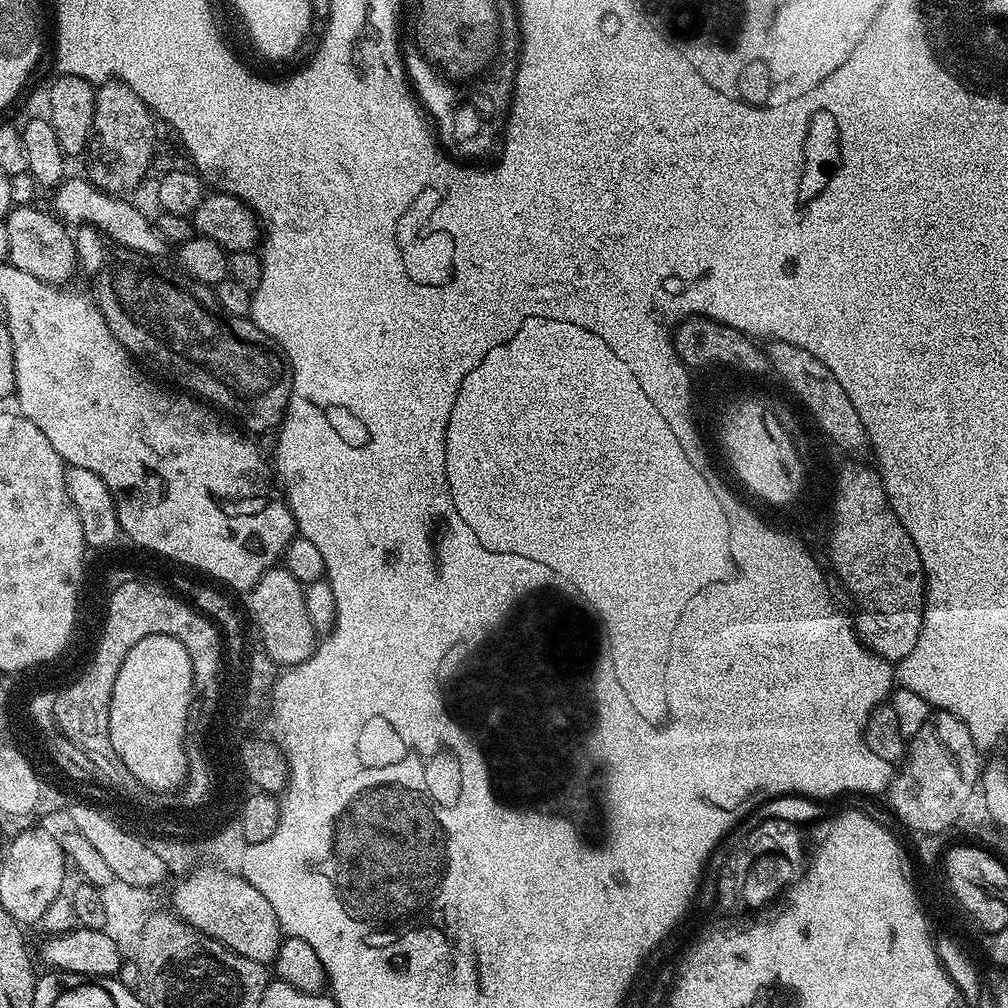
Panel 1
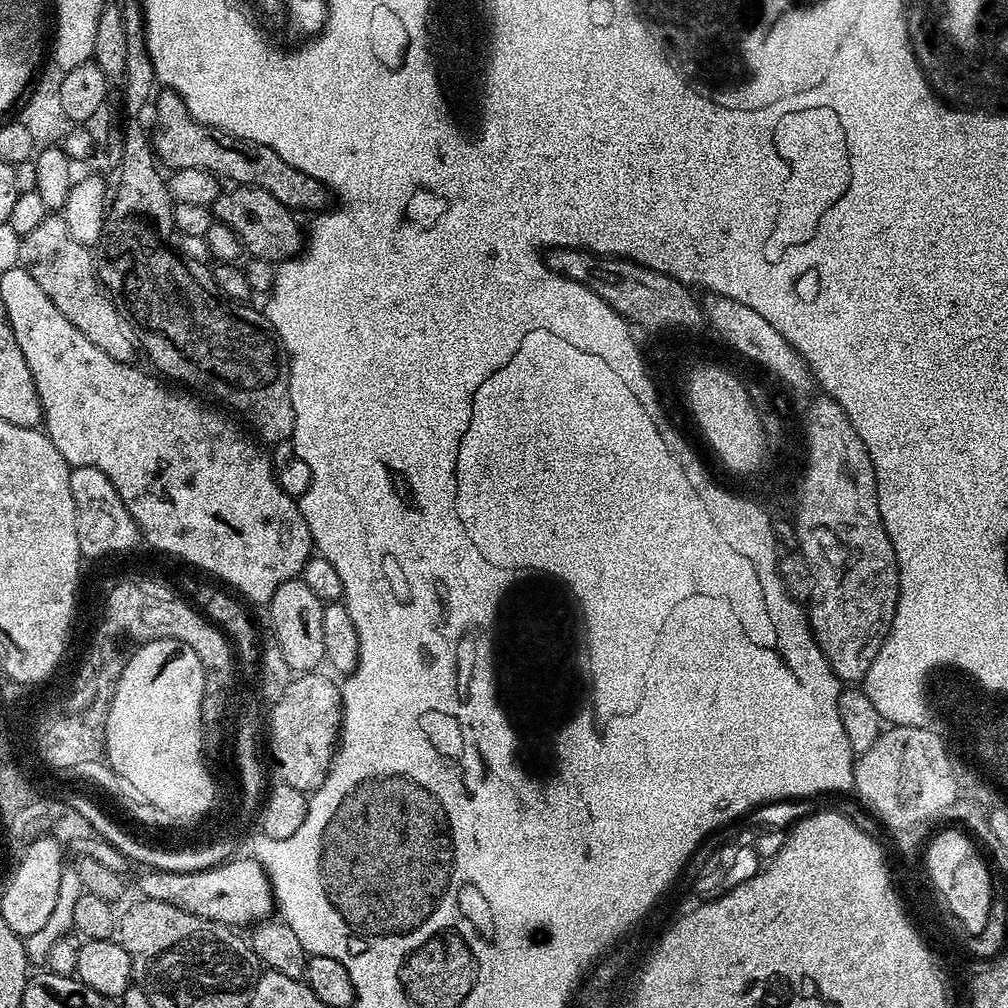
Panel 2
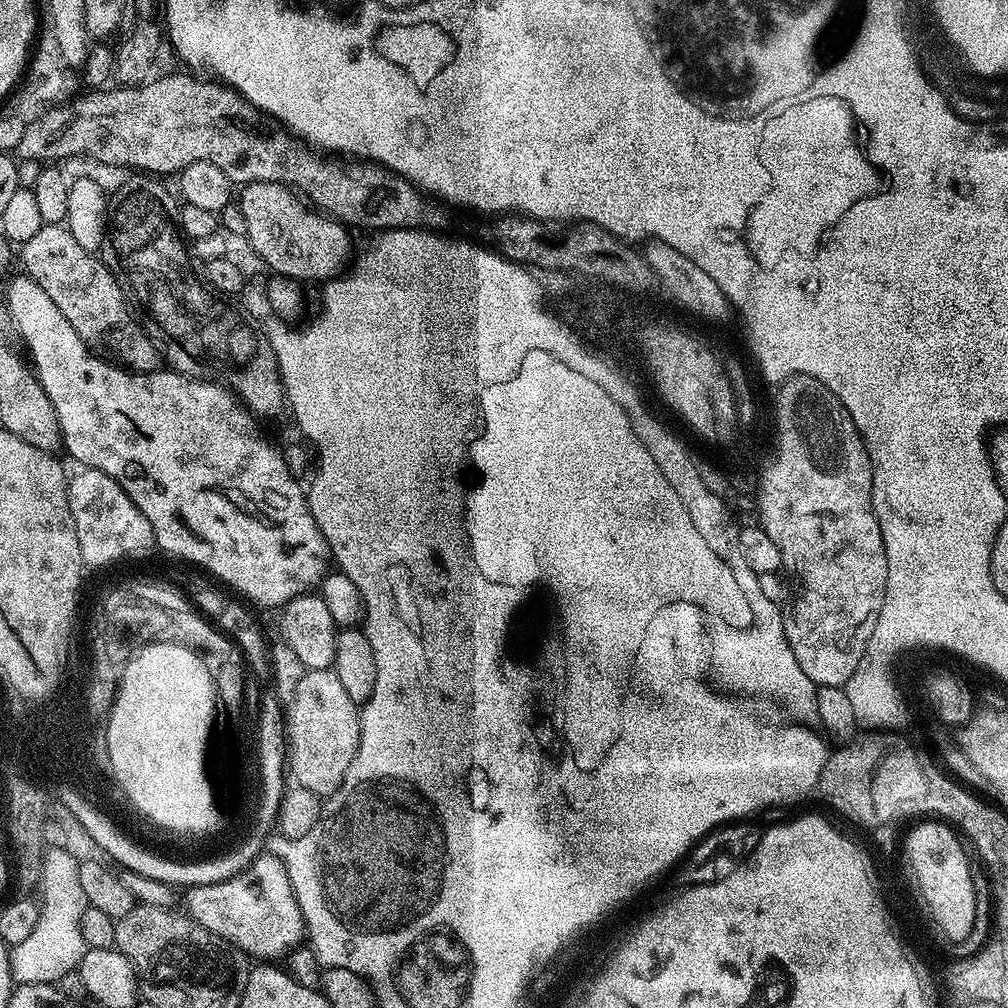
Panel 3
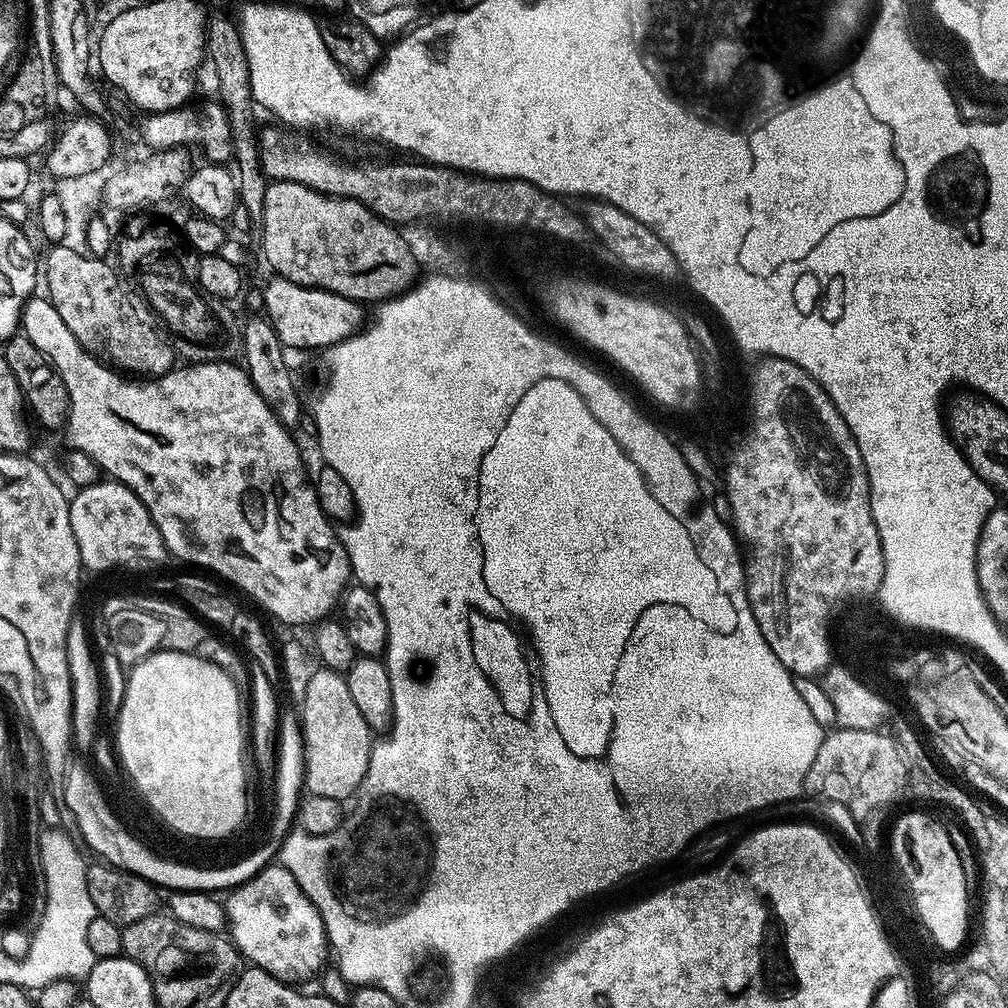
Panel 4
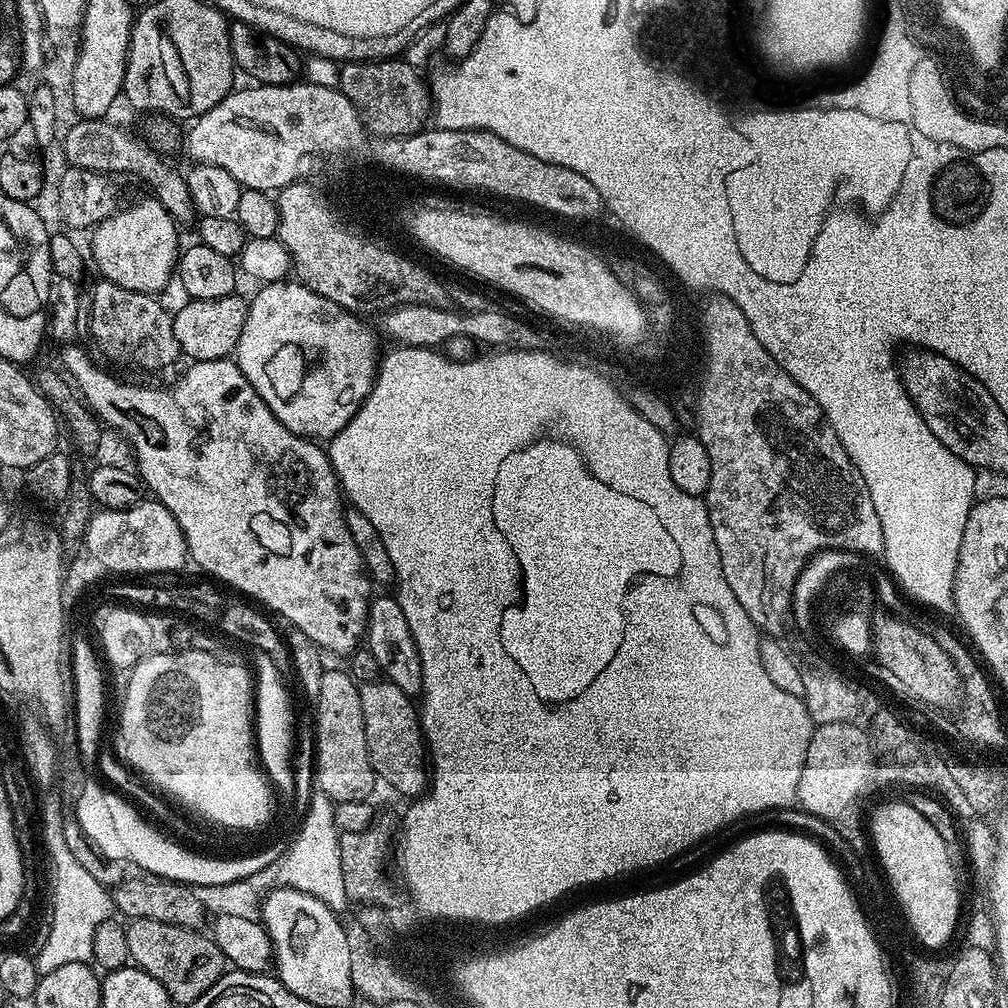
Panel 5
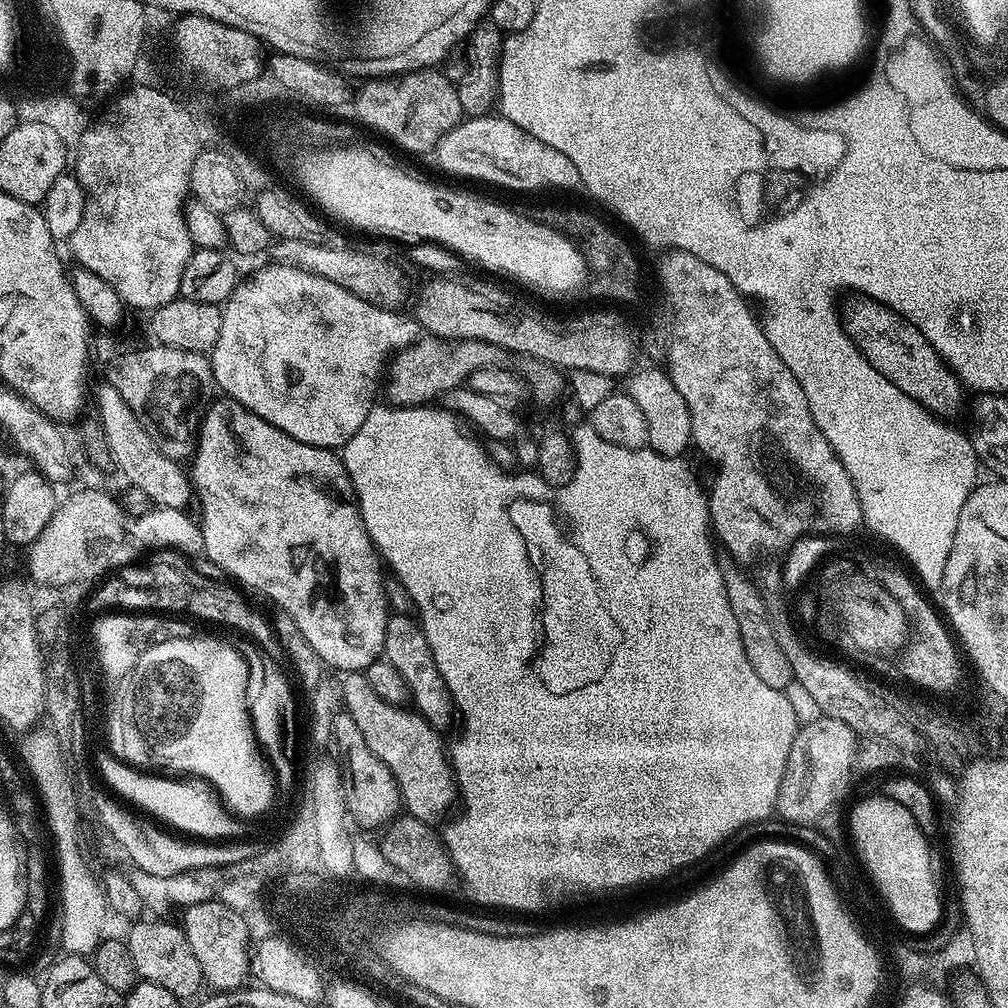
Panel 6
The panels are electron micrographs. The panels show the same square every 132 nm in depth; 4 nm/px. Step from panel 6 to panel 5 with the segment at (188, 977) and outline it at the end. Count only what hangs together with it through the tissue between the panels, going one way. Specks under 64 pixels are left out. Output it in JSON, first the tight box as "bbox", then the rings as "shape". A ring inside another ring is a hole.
{"bbox":[126,918,226,1006],"shape":[[[150,918],[131,921],[127,925],[127,930],[126,942],[130,942],[131,963],[146,974],[150,974],[150,978],[158,978],[158,982],[162,982],[162,986],[177,1005],[187,1006],[190,1002],[202,998],[202,994],[206,994],[206,990],[210,990],[210,986],[214,986],[214,982],[218,982],[218,978],[226,971],[226,961],[222,950],[218,950],[211,935],[204,933],[203,936],[203,931],[195,928],[183,928],[177,924],[158,922]]]}

